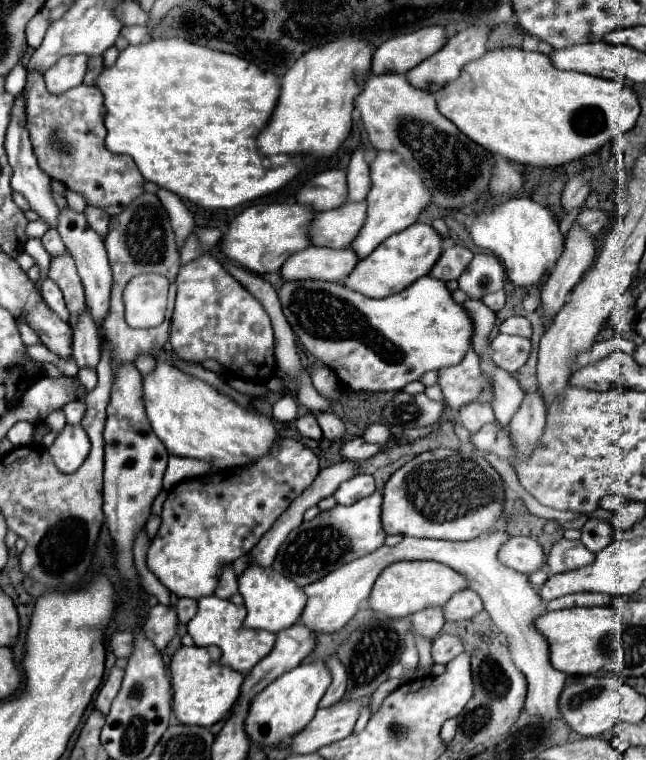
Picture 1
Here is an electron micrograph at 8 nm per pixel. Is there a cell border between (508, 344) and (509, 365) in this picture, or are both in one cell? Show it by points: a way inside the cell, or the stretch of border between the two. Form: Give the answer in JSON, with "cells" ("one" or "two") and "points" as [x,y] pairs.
{"cells":"one","points":[[506,355]]}

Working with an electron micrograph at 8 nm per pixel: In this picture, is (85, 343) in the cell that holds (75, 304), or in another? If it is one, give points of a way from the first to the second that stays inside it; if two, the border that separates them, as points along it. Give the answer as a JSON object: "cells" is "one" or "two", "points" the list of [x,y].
{"cells":"two","points":[[72,328],[74,326],[77,326],[80,314],[83,313],[84,310],[86,310]]}

